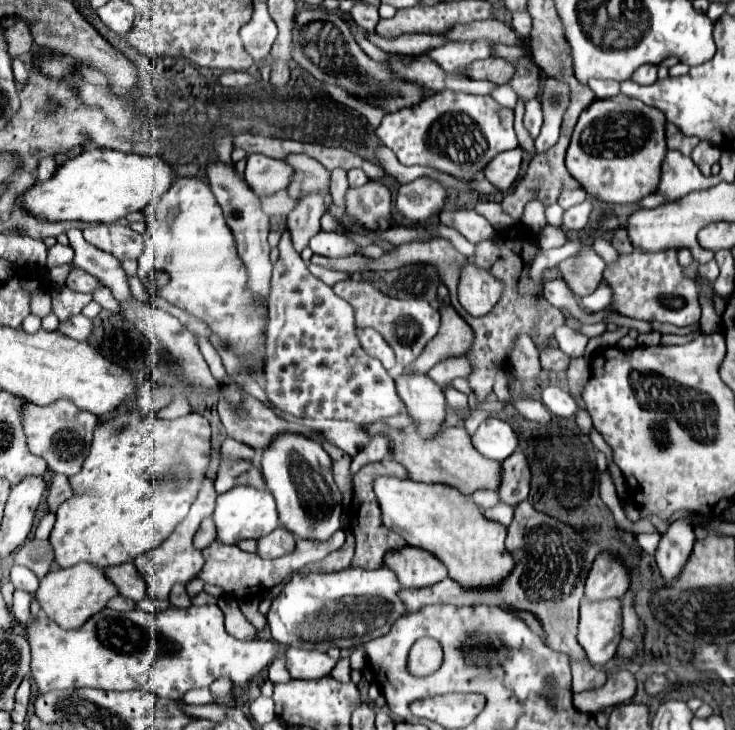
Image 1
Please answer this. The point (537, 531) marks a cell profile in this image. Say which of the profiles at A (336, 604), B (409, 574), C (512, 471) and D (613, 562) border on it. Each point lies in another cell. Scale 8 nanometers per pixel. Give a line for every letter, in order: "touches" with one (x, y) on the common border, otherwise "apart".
A: touches (402, 601)
B: touches (426, 585)
C: touches (519, 502)
D: touches (588, 574)

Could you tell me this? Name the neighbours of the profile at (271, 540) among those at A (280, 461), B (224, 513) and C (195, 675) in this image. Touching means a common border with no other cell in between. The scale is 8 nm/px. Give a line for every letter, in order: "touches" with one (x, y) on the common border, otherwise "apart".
A: touches (289, 531)
B: touches (269, 532)
C: apart

